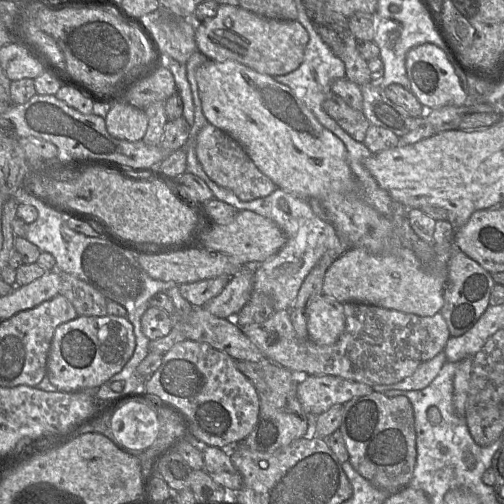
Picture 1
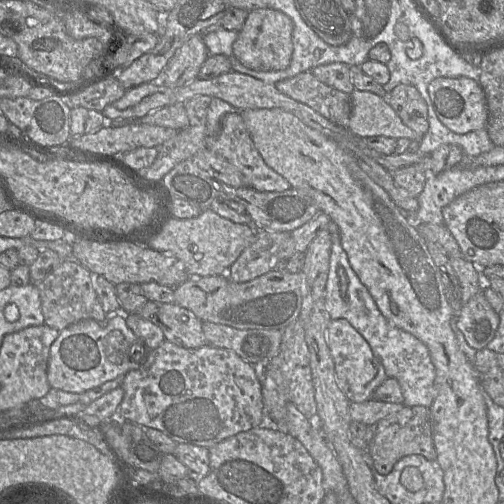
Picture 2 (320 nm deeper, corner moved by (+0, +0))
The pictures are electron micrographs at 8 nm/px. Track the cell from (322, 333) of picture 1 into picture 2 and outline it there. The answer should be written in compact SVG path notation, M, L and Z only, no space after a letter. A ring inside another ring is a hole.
M331 319L327 328L326 341L334 361L338 385L348 400L351 403L361 403L372 399L374 391L388 377L368 342L345 319Z

